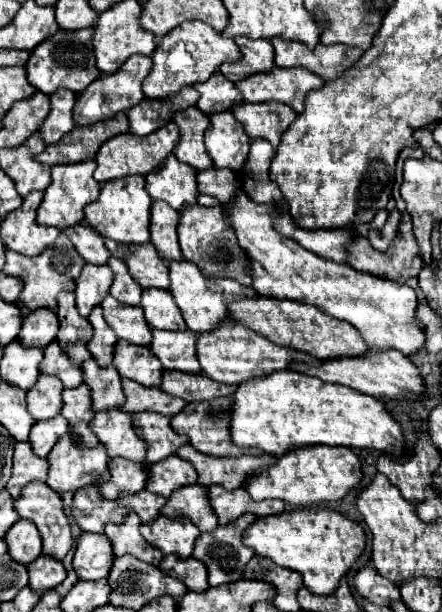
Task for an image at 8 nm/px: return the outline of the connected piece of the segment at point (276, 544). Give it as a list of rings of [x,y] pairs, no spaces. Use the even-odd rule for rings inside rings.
[[[300,508],[274,516],[256,518],[244,536],[244,544],[272,562],[292,568],[302,574],[304,586],[314,594],[332,594],[340,578],[350,570],[354,560],[366,546],[366,536],[360,524],[348,520],[340,512],[324,508]]]

